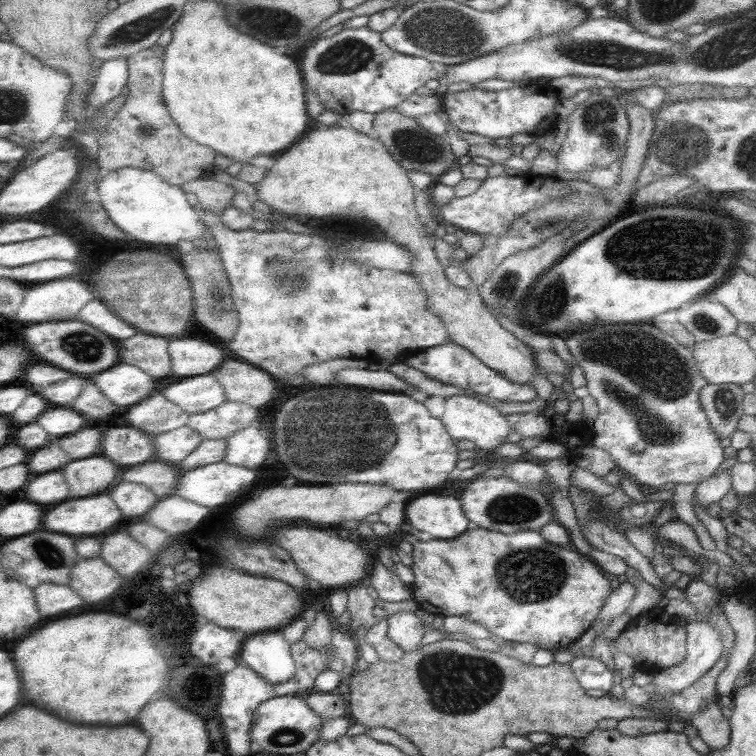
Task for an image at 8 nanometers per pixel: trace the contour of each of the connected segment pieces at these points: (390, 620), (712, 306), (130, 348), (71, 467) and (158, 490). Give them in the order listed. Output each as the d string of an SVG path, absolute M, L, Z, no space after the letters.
M399 611L385 618L387 620L387 638L399 646L404 653L414 651L421 644L424 628L421 627L414 612Z
M705 296L699 297L691 304L683 304L677 308L677 322L701 342L713 338L734 334L739 323L721 304L710 301Z
M136 333L127 340L117 341L118 363L131 364L153 378L167 376L170 374L168 342L169 338Z
M81 458L70 460L58 470L63 472L69 496L91 496L109 488L119 476L119 468L107 458Z
M147 462L137 468L133 466L133 468L125 470L121 476L121 480L141 484L155 496L161 496L161 498L173 494L177 478L179 478L177 470L163 462Z

